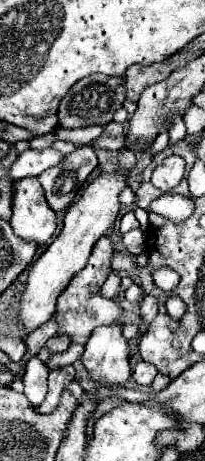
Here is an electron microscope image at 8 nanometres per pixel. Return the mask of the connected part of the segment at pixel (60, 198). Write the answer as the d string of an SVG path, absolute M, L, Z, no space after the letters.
M89 145L69 153L59 165L43 171L37 179L43 185L49 207L59 213L67 209L83 189L87 177L97 167L97 155Z

